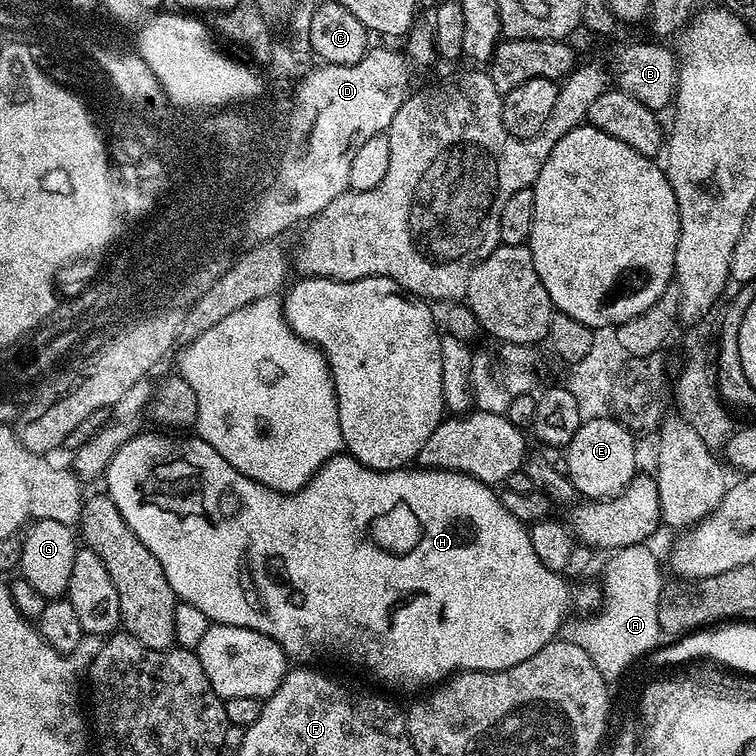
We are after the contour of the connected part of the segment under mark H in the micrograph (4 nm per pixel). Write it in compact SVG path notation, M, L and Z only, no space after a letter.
M141 431L133 440L126 442L118 454L114 454L106 473L106 494L114 506L118 506L118 514L126 518L126 526L138 534L138 542L142 542L142 546L146 546L146 550L158 558L166 574L166 582L170 582L177 601L202 610L211 623L242 626L274 638L274 642L282 646L289 661L312 662L316 652L328 656L332 652L331 648L336 652L348 651L350 659L364 660L365 666L372 668L373 674L392 688L427 689L439 685L457 672L493 672L518 666L518 662L526 662L530 654L538 654L542 646L557 639L569 619L568 607L572 604L569 581L556 572L546 570L546 566L538 562L538 554L534 554L534 546L530 542L529 525L514 518L514 514L502 506L499 495L489 485L472 476L419 466L379 472L362 466L362 462L353 456L341 454L324 463L302 490L279 492L234 470L234 466L230 466L230 462L226 462L226 458L222 458L222 454L201 440L199 435L164 435L168 436Z

